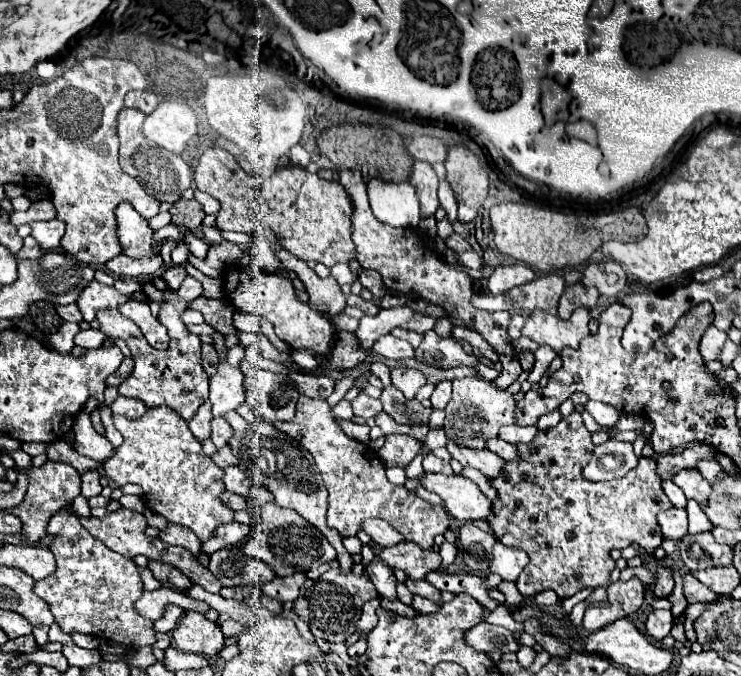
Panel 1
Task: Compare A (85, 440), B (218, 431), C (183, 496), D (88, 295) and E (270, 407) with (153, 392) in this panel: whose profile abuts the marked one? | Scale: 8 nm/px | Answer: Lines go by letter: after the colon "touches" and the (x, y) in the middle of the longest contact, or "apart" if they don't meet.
A: apart
B: apart
C: touches (172, 410)
D: touches (104, 308)
E: apart

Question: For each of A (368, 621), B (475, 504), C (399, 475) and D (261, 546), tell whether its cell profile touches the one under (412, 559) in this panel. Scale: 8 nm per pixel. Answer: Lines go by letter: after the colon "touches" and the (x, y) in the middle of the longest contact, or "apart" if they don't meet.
A: apart
B: apart
C: apart
D: apart

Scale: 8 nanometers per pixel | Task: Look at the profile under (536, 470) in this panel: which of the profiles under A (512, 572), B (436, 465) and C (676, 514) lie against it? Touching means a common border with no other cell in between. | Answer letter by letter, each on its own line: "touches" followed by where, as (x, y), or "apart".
A: touches (522, 550)
B: apart
C: touches (657, 521)

